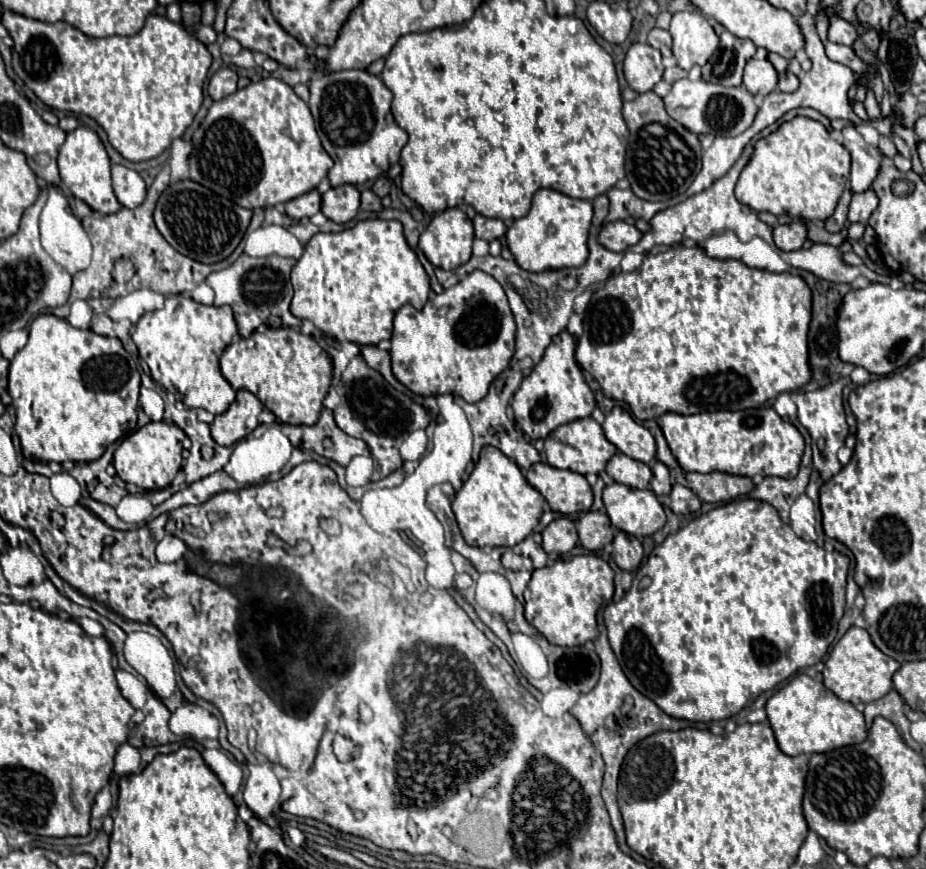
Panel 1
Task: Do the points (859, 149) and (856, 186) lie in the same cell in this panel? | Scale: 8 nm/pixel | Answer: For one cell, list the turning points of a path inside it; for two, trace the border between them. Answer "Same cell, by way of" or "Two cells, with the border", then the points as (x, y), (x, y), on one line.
Same cell, by way of (868, 168)

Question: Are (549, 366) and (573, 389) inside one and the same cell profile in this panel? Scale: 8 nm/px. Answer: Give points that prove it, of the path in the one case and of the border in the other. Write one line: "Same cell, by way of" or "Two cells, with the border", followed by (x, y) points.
Same cell, by way of (574, 401), (578, 395)

